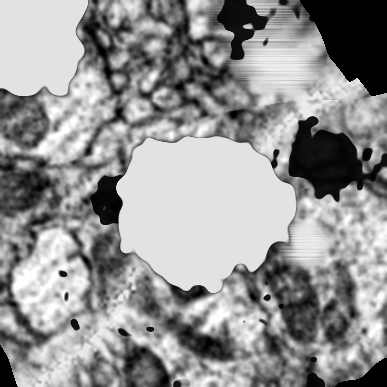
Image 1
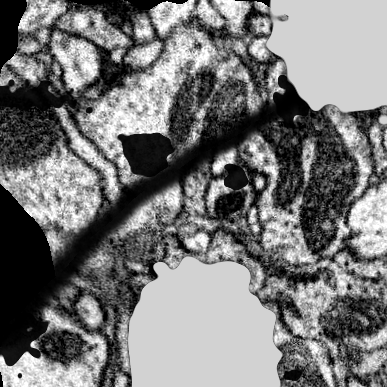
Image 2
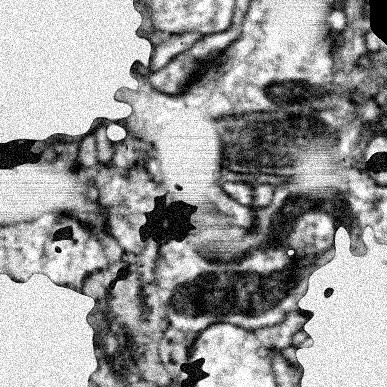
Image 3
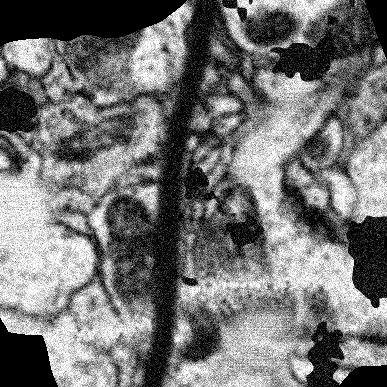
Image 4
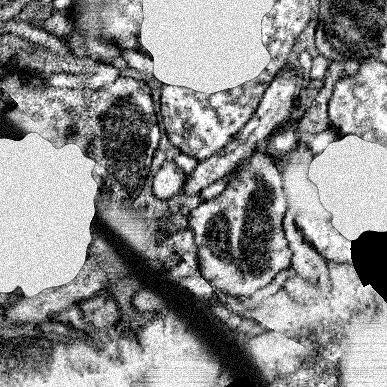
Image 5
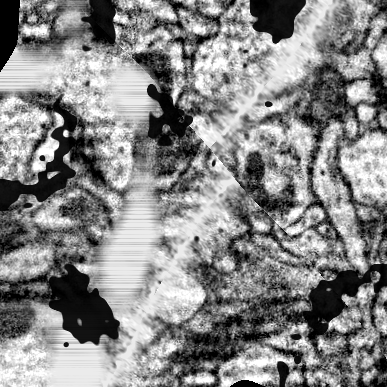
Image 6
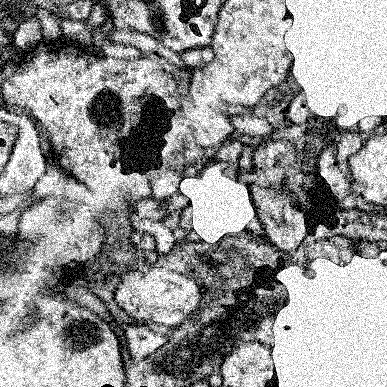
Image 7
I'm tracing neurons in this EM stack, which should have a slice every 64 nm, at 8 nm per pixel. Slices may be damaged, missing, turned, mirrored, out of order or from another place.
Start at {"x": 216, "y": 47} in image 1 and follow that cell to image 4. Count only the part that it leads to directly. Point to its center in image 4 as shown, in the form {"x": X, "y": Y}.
{"x": 272, "y": 83}

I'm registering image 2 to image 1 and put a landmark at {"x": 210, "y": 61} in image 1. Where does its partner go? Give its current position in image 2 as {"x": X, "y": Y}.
{"x": 97, "y": 316}

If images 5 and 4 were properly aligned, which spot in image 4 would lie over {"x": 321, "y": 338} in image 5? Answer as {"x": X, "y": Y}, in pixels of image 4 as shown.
{"x": 59, "y": 144}

